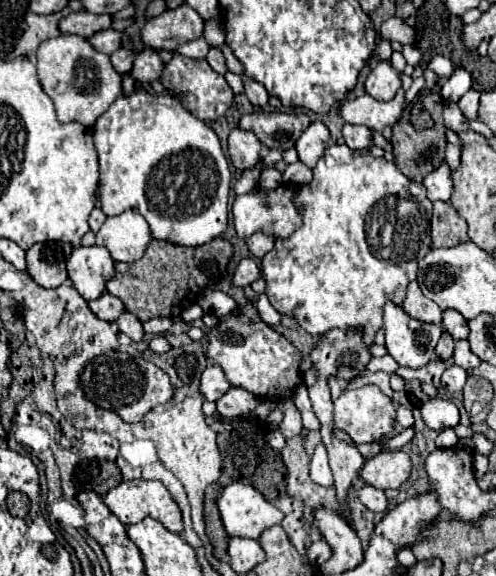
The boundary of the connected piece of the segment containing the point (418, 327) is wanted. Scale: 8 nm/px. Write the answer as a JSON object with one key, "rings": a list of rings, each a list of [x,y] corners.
{"rings":[[[393,301],[385,305],[383,321],[385,347],[401,367],[419,369],[435,357],[435,345],[443,333],[439,325],[409,317],[405,309]]]}

